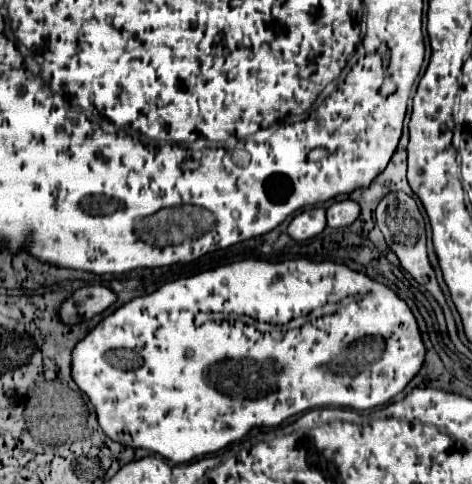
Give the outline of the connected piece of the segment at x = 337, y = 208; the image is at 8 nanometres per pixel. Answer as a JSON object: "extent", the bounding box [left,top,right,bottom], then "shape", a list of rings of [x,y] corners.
{"extent":[327,200,359,228],"shape":[[[353,200],[333,202],[327,210],[327,226],[331,228],[345,228],[351,226],[359,218],[359,204]]]}

